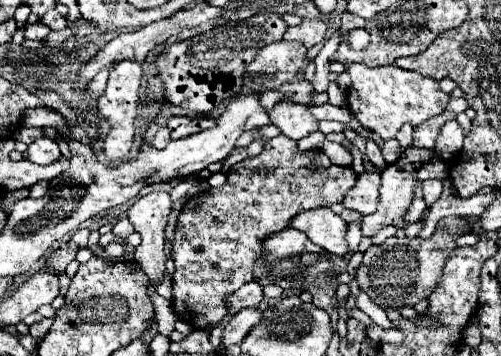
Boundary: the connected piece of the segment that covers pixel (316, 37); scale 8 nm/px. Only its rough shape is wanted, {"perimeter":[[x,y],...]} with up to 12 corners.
{"perimeter":[[305,19],[289,27],[287,41],[313,47],[325,39],[327,23]]}

